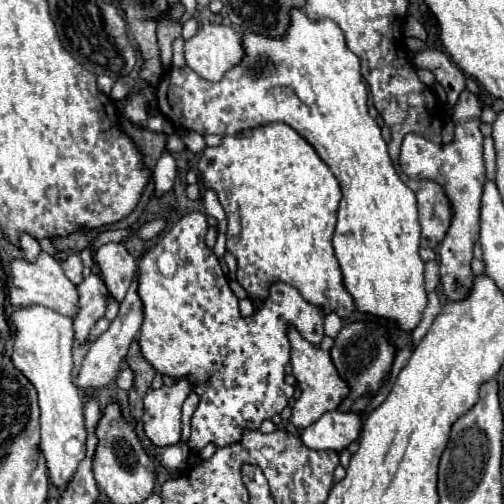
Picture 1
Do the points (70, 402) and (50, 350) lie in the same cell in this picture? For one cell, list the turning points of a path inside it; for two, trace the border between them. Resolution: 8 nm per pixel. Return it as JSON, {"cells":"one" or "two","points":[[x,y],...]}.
{"cells":"one","points":[[50,376]]}

